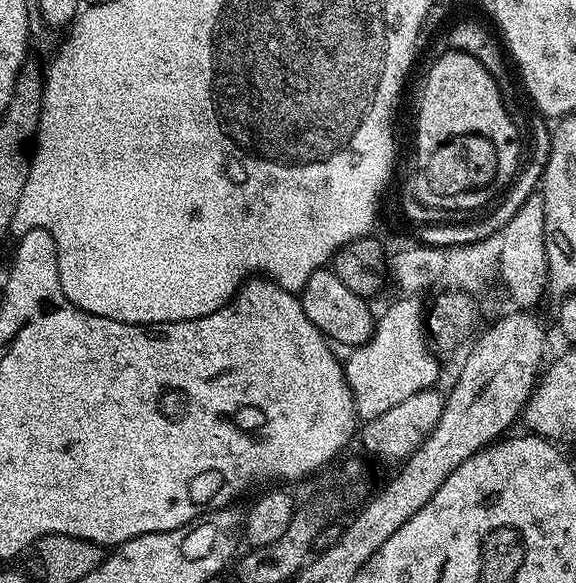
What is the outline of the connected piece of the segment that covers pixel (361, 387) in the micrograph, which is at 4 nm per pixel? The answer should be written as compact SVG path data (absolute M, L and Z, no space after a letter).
M421 295L400 296L377 317L371 340L355 347L345 359L347 382L361 419L377 418L407 397L436 384L440 366L430 352L426 337L426 304L422 299Z

